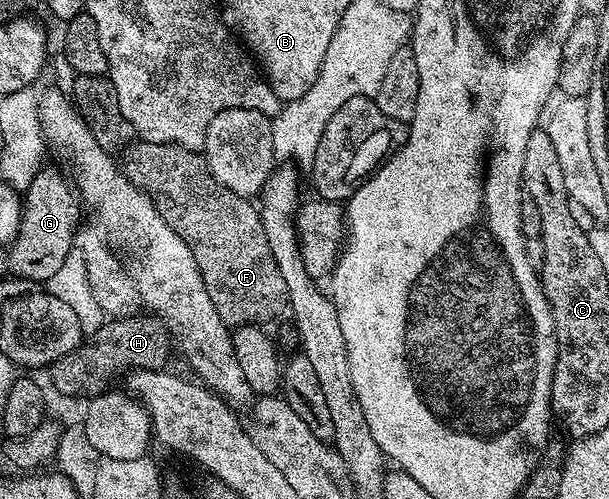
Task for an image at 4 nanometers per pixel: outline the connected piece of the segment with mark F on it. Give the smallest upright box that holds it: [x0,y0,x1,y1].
[121,139,287,326]

